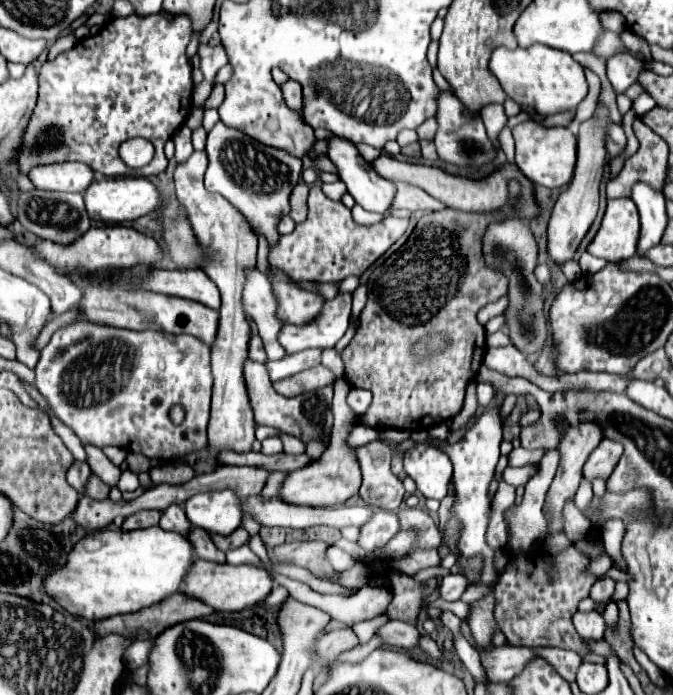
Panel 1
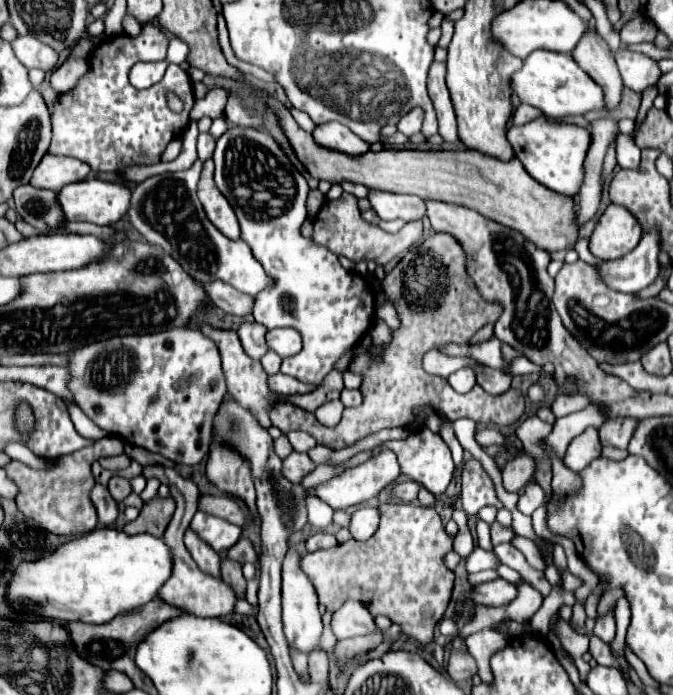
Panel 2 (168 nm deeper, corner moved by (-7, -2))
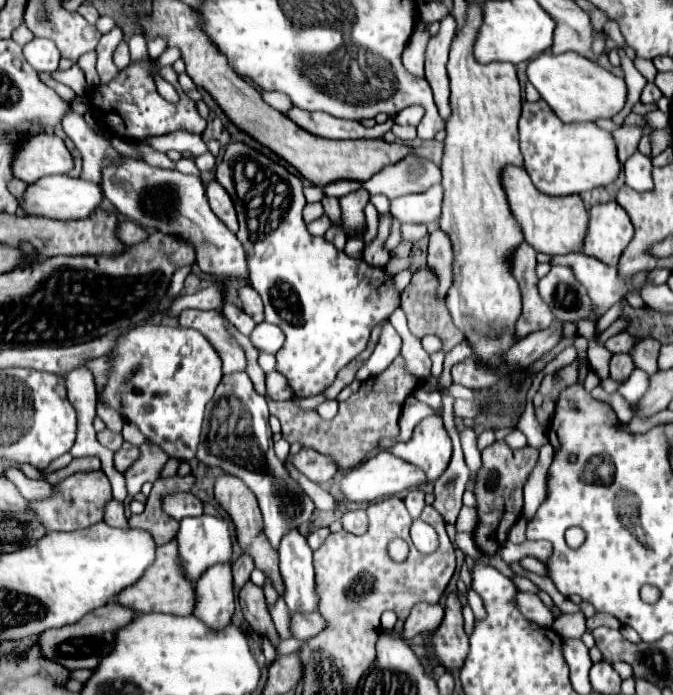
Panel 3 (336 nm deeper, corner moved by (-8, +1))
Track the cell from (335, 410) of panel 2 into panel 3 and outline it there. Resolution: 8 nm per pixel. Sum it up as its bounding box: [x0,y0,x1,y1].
[316,400,338,420]

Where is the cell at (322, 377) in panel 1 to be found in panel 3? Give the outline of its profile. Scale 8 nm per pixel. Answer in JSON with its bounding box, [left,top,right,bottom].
[266,372,292,400]

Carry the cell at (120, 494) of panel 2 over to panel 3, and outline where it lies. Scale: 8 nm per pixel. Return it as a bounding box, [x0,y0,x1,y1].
[126,446,168,496]

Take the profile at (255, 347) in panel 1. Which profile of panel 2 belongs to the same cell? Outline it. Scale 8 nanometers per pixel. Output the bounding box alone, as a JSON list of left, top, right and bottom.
[237,321,267,359]

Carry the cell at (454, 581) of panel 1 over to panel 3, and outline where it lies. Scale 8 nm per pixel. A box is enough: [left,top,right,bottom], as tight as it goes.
[514,592,554,628]

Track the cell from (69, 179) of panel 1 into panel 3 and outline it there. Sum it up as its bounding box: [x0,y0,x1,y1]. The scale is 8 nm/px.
[12,134,74,184]

